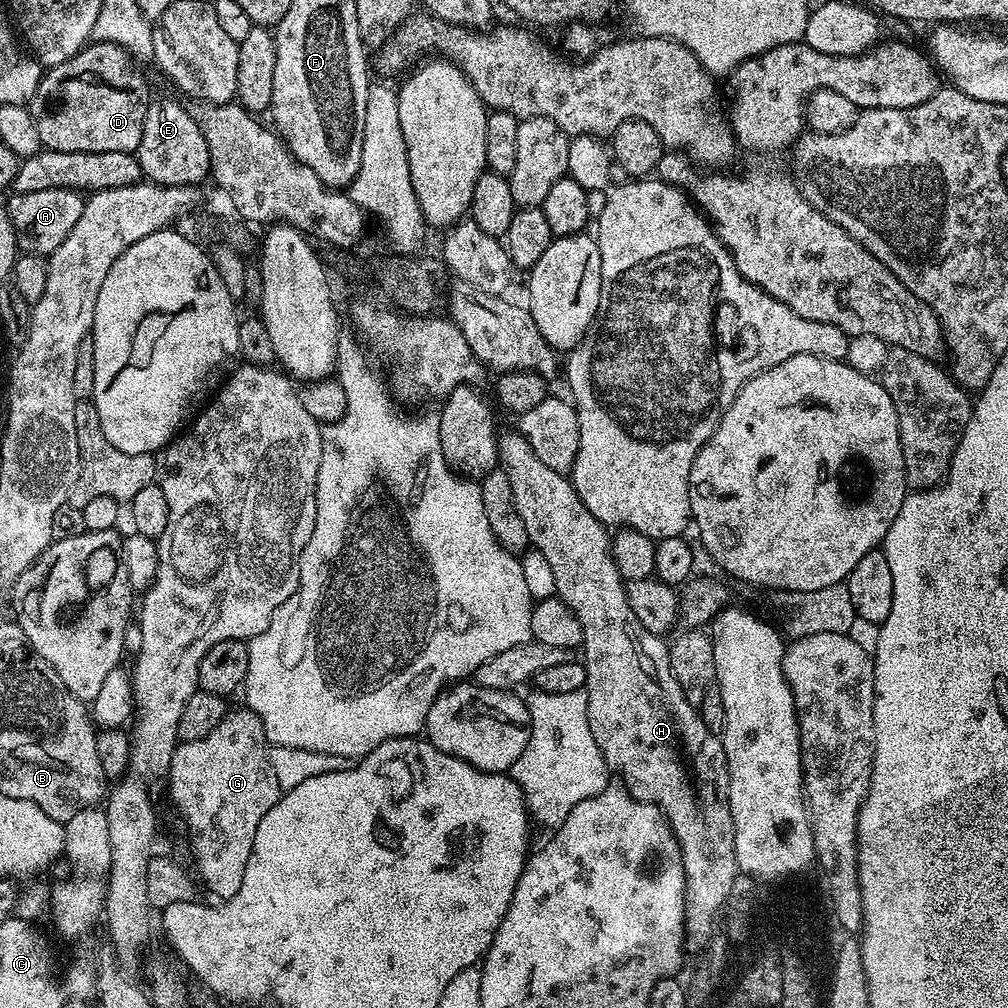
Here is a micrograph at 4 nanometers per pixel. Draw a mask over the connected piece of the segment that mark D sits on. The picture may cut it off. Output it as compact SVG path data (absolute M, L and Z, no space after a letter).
M49 67L40 77L38 90L30 101L30 111L40 134L40 143L49 152L135 153L138 142L142 142L142 122L146 122L149 103L150 88L140 88L134 84L112 84L92 72L72 74L58 80L58 72Z

